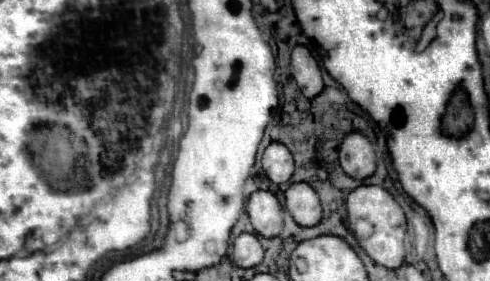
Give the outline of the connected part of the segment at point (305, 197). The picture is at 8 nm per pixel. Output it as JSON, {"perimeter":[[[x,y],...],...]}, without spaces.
{"perimeter":[[[293,183],[287,191],[287,211],[303,227],[313,227],[321,221],[321,201],[319,195],[307,183]]]}

